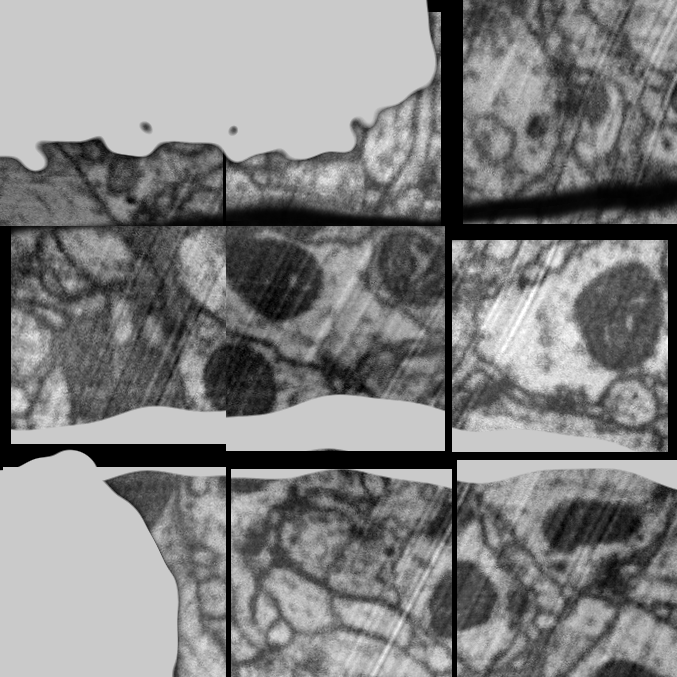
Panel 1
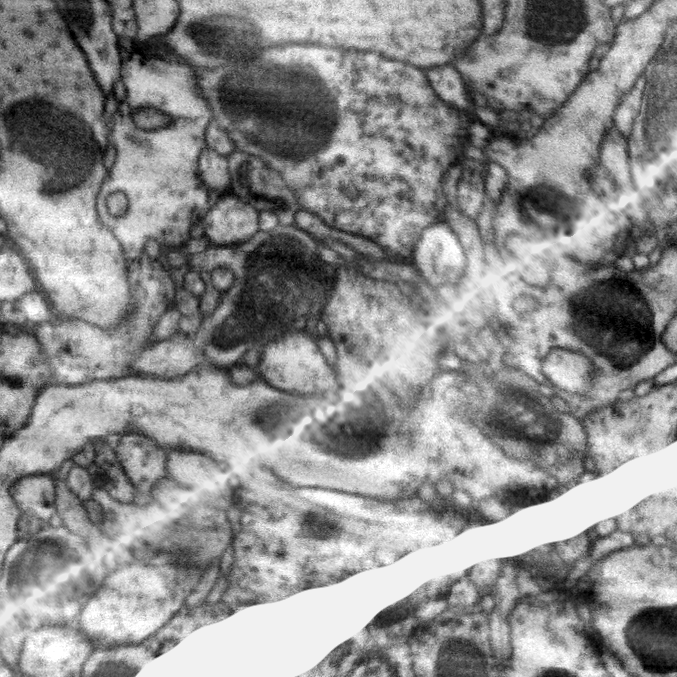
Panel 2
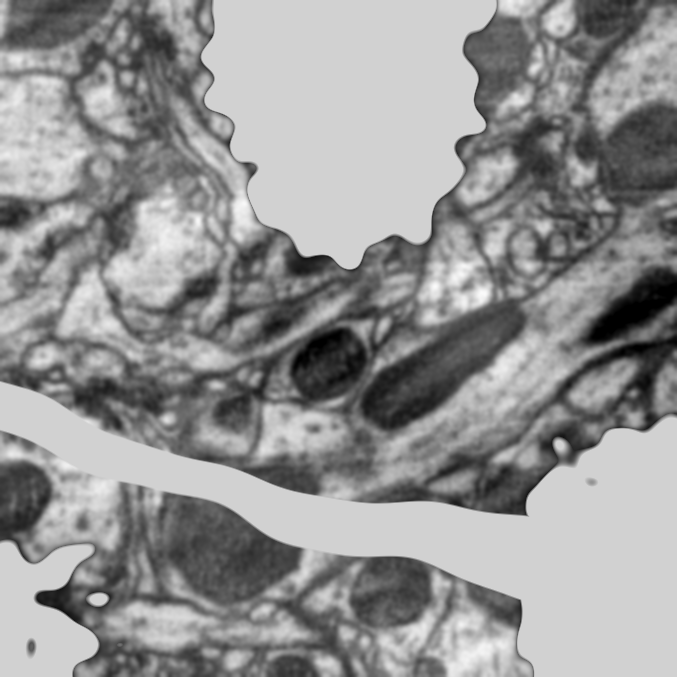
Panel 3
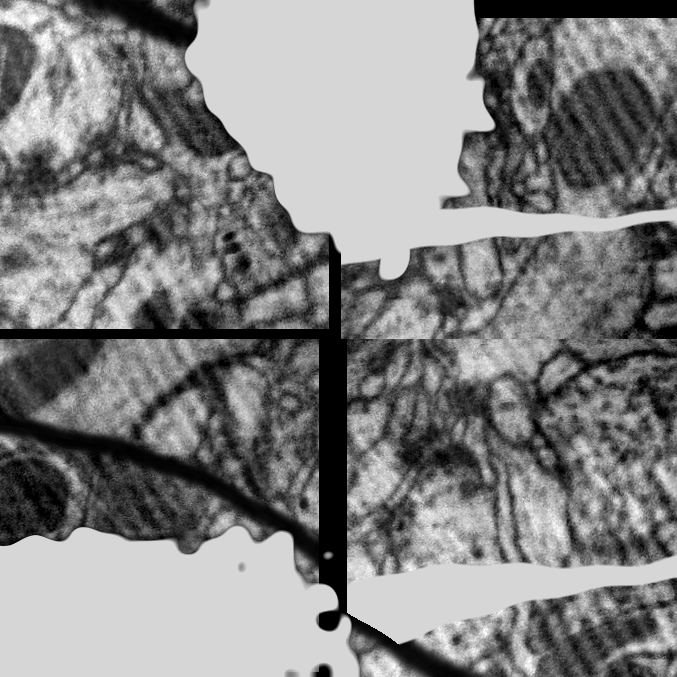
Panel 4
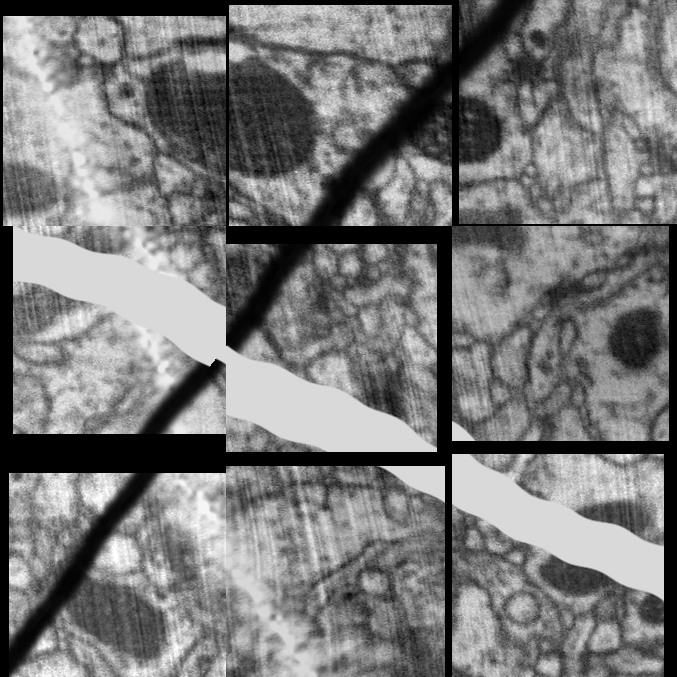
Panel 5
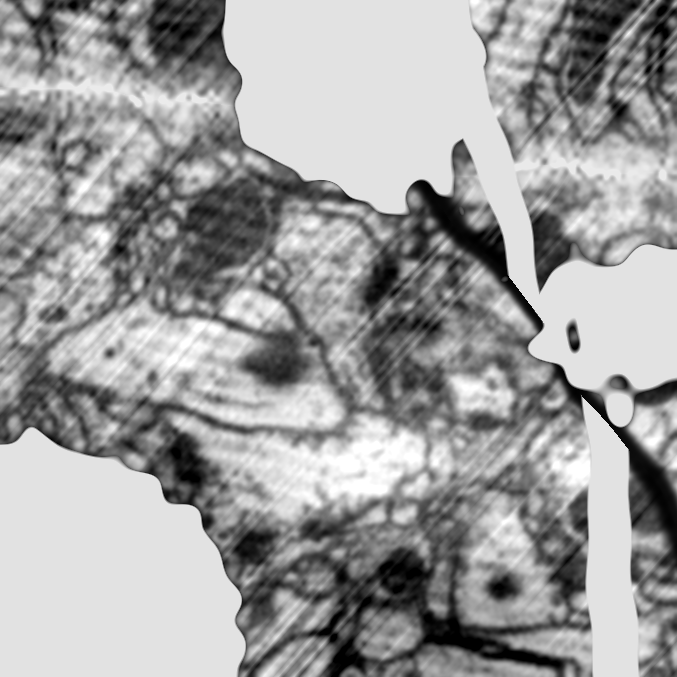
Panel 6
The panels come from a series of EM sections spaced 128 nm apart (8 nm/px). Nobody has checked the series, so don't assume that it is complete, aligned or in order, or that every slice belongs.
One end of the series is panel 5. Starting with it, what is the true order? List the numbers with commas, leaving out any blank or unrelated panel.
5, 6, 2, 1, 4, 3

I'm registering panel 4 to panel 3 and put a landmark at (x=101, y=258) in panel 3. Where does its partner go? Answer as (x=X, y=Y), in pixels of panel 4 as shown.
(x=389, y=568)

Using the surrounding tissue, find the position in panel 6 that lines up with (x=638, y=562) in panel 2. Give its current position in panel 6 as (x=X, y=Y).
(x=578, y=441)

